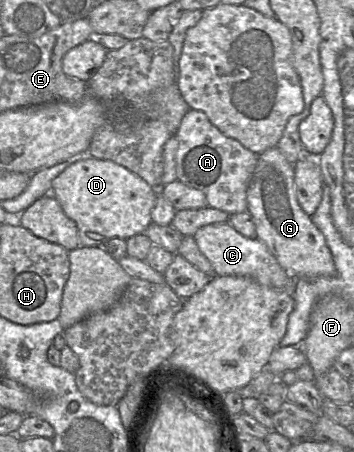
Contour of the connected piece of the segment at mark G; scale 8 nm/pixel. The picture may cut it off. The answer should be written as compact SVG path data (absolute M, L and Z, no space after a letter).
M277 147L258 155L247 188L247 211L256 227L256 237L276 258L278 264L295 278L314 279L336 274L332 254L325 237L300 207L294 185L294 166Z

